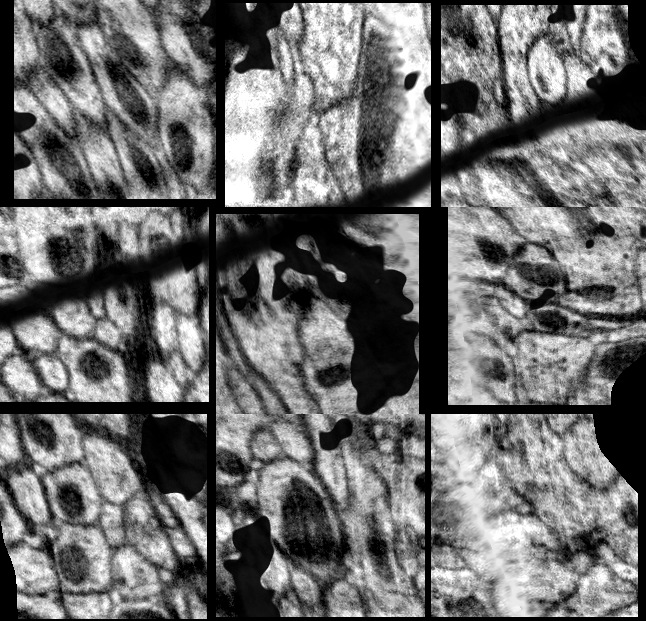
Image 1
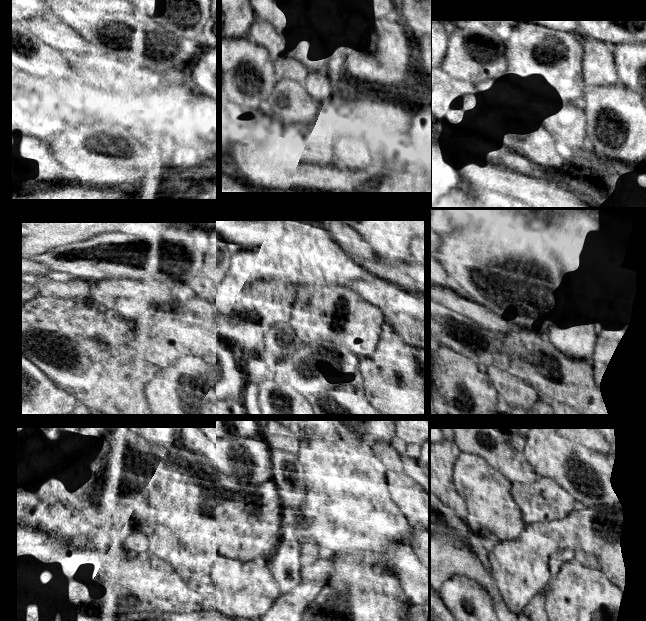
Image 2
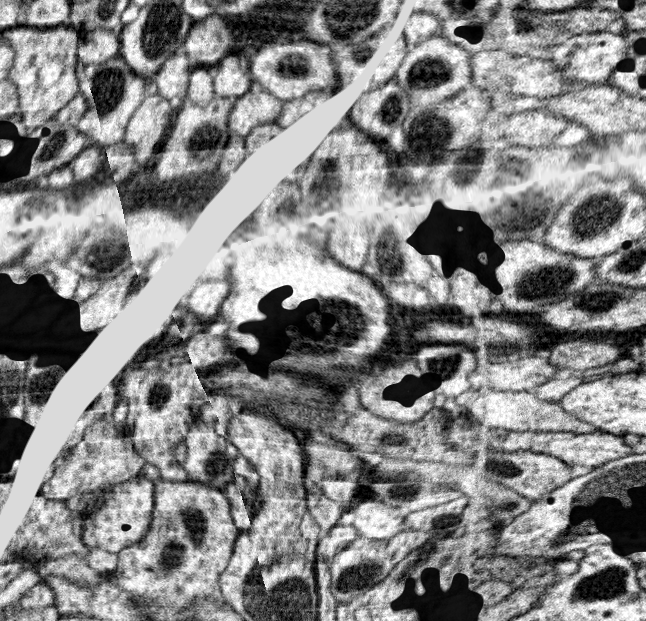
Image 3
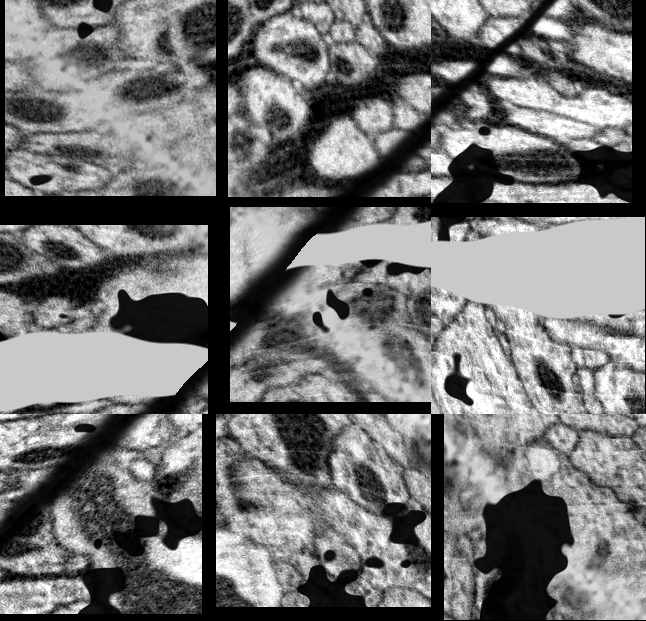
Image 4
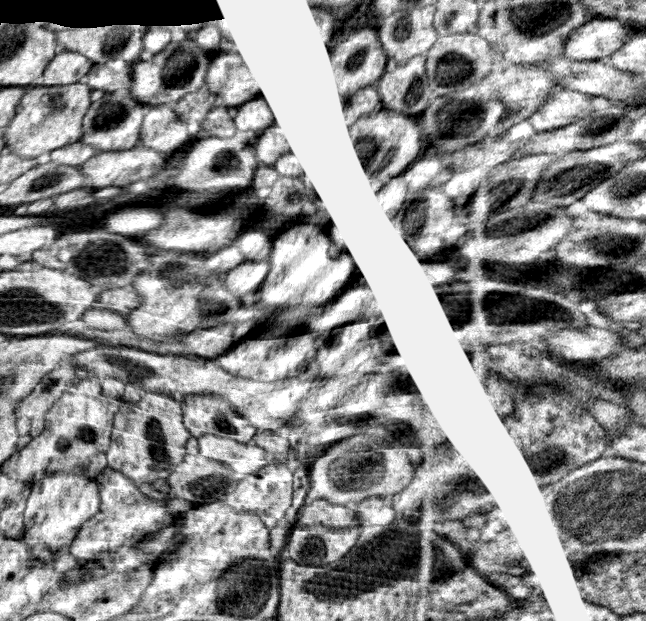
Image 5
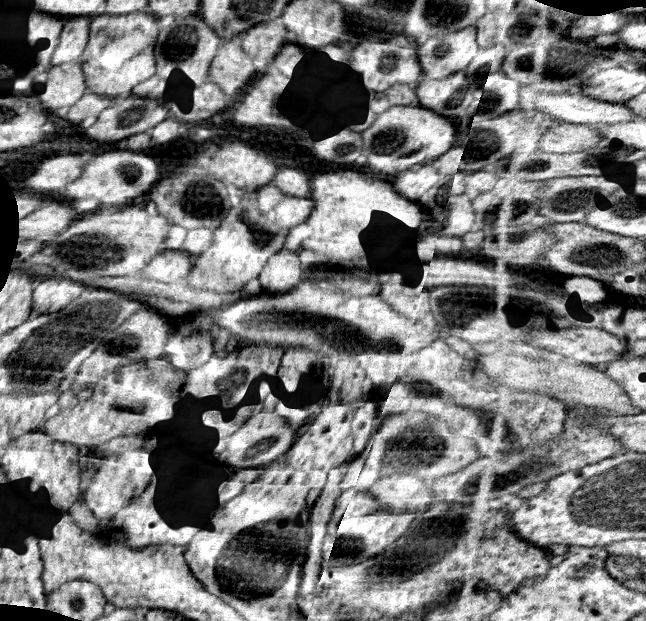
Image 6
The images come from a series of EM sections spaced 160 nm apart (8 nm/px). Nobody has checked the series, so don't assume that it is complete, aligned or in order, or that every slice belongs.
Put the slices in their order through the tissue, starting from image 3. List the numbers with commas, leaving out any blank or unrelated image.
3, 6, 5, 2, 1, 4

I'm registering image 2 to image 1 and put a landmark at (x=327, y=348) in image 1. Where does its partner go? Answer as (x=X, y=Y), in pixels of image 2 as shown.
(x=318, y=307)

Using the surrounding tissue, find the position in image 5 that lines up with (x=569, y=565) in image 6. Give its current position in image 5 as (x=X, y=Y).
(x=529, y=596)

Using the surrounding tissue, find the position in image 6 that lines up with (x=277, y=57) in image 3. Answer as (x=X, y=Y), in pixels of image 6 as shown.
(x=368, y=55)

